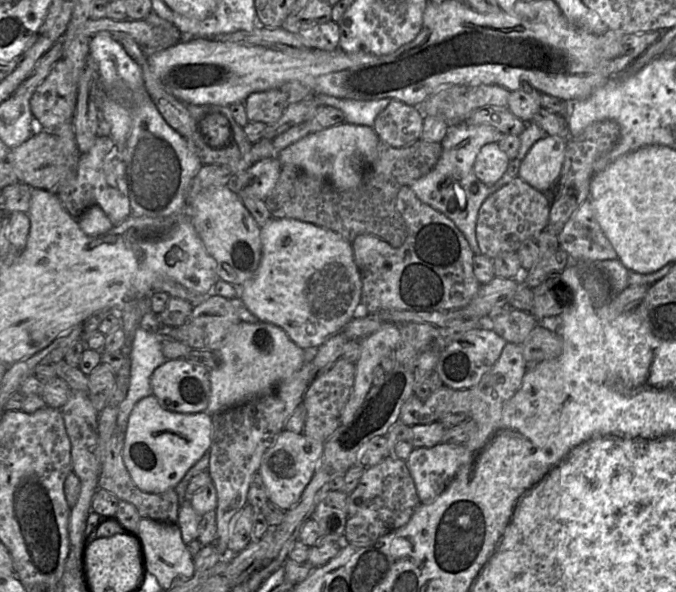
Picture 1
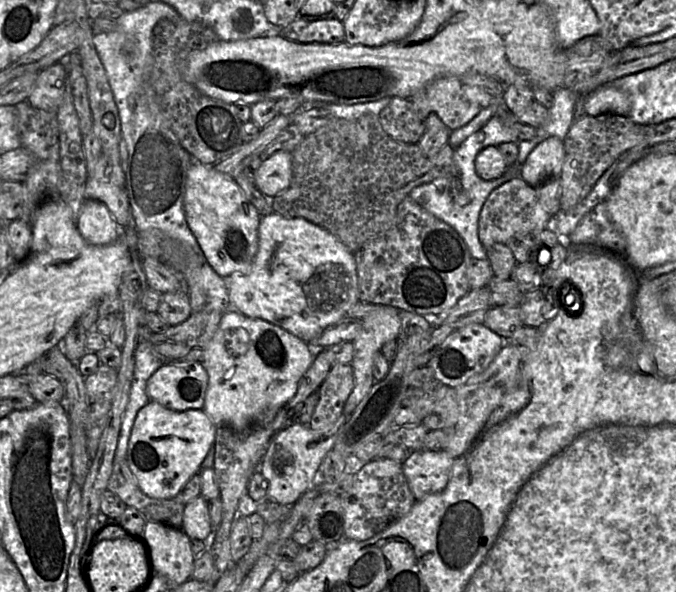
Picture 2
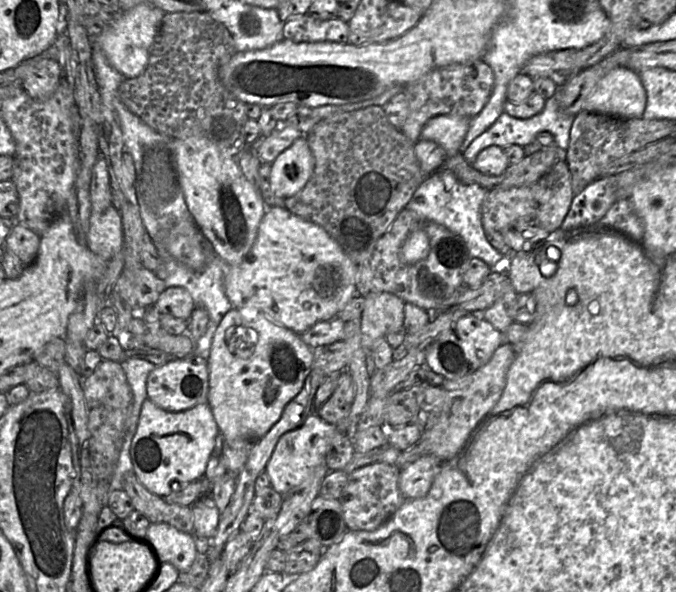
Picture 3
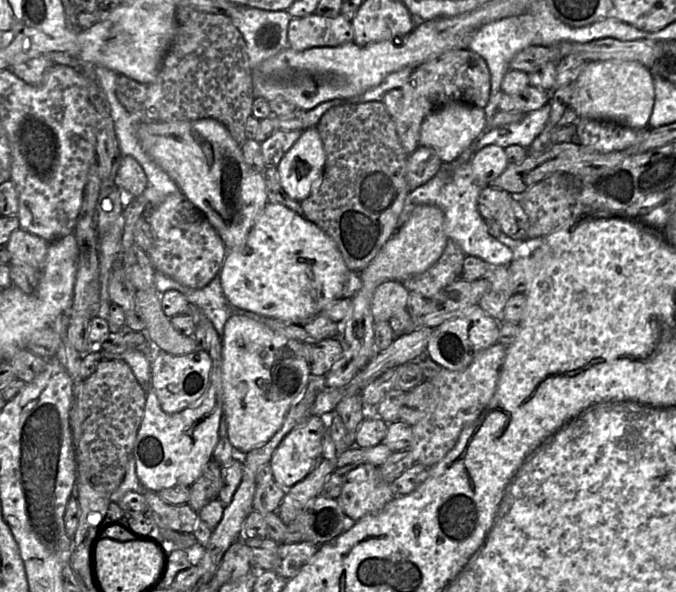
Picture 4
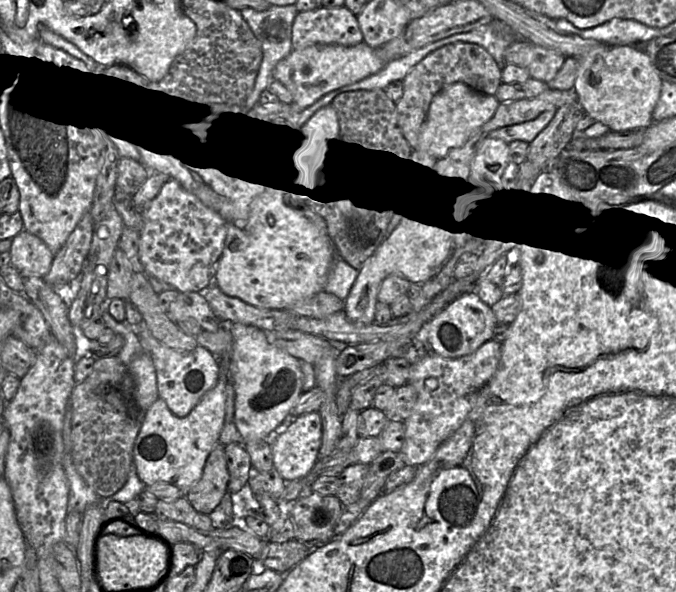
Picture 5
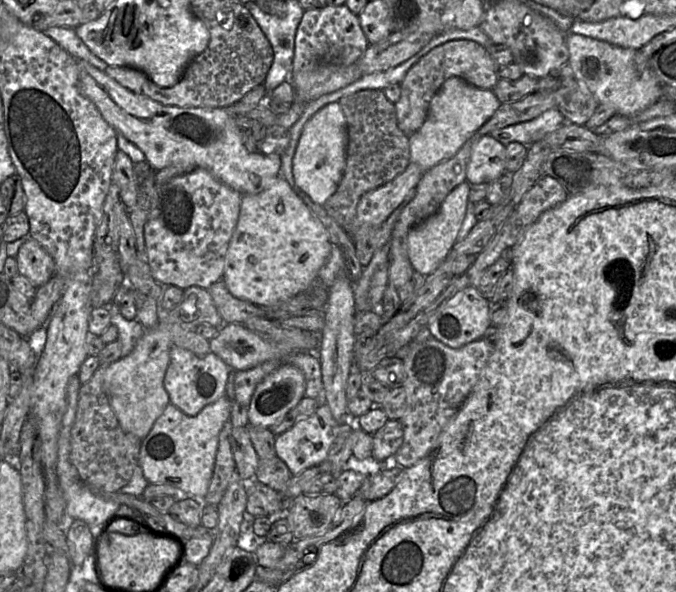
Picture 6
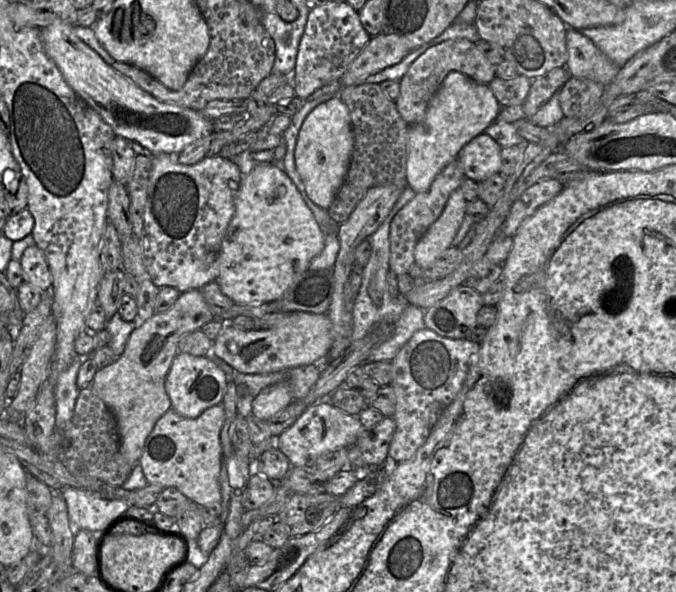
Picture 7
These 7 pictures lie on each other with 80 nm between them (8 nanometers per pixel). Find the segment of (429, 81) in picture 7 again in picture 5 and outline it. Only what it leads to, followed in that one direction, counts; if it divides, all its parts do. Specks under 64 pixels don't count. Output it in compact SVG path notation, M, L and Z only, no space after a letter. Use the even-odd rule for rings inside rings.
M456 42L443 46L416 64L404 78L403 93L395 104L398 127L410 149L415 149L430 103L434 96L449 84L461 82L476 92L494 95L501 82L502 68L482 46Z

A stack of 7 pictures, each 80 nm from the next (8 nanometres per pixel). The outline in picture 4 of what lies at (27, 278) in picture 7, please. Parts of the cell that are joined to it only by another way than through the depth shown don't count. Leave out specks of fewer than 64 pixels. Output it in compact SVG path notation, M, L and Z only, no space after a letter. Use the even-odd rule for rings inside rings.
M19 227L5 244L11 261L19 262L41 270L48 249L48 243L40 237Z

